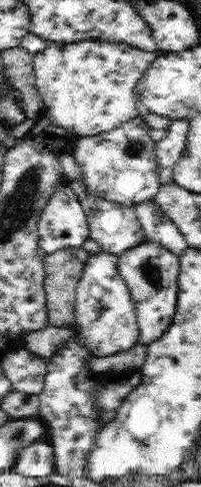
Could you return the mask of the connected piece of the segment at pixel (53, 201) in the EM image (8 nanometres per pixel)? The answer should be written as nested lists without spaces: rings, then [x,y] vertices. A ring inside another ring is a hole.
[[[65,180],[59,182],[59,187],[48,200],[37,223],[39,230],[38,248],[44,254],[51,254],[56,250],[69,247],[80,247],[86,239],[90,239],[88,218],[79,198],[72,191]]]

